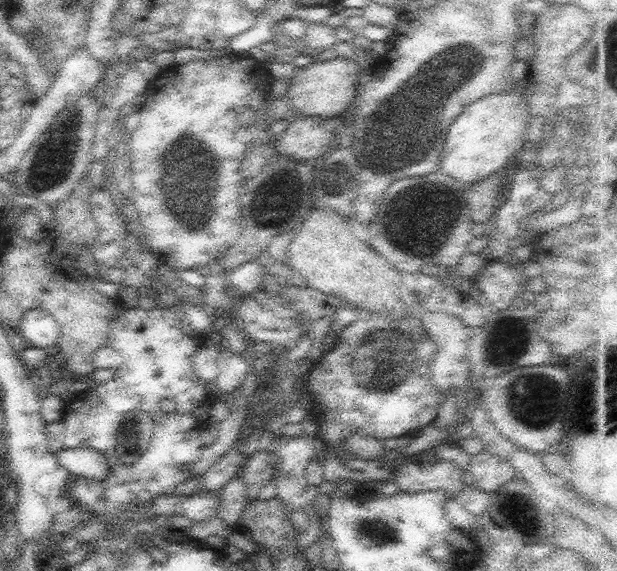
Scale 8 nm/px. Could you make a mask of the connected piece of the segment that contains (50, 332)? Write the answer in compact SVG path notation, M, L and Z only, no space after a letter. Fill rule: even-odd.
M33 308L26 312L17 331L29 346L43 349L50 356L60 351L61 332L57 320L43 308Z

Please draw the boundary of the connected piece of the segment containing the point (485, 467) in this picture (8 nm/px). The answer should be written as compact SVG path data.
M482 451L470 459L466 474L476 480L480 490L496 492L498 487L514 478L514 468L501 456Z

